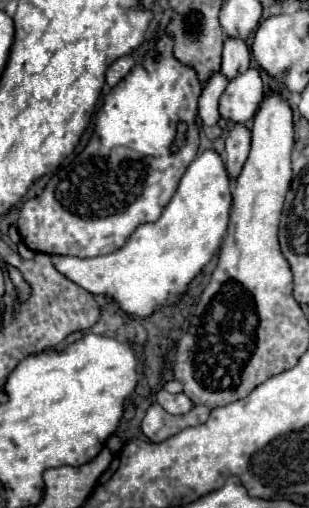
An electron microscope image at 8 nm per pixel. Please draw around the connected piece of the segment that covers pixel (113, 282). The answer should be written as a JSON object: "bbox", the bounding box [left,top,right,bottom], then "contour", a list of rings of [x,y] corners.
{"bbox":[50,150,232,318],"contour":[[[208,150],[202,152],[192,160],[188,170],[184,172],[178,190],[174,192],[172,200],[164,208],[162,216],[152,222],[152,224],[142,224],[134,230],[130,240],[116,252],[98,256],[98,258],[74,258],[74,256],[50,256],[54,268],[74,280],[78,286],[92,294],[102,294],[110,296],[122,312],[128,316],[140,316],[146,318],[156,312],[158,306],[170,306],[176,304],[182,294],[188,290],[190,282],[200,274],[200,270],[210,262],[214,252],[220,248],[220,242],[224,238],[226,226],[228,226],[228,212],[232,204],[232,194],[230,194],[230,180],[224,168],[224,162],[220,154]]]}

